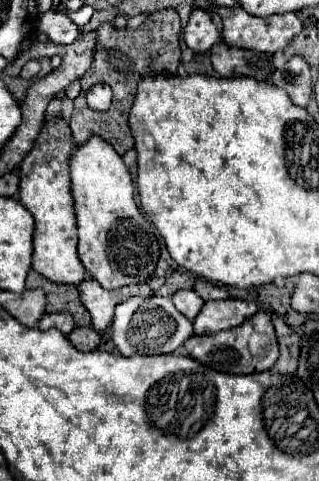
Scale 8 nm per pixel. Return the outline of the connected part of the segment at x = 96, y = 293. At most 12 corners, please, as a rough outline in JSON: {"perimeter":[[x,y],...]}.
{"perimeter":[[94,278],[78,284],[80,300],[102,332],[114,306],[130,296],[150,296],[148,284],[102,288]]}

